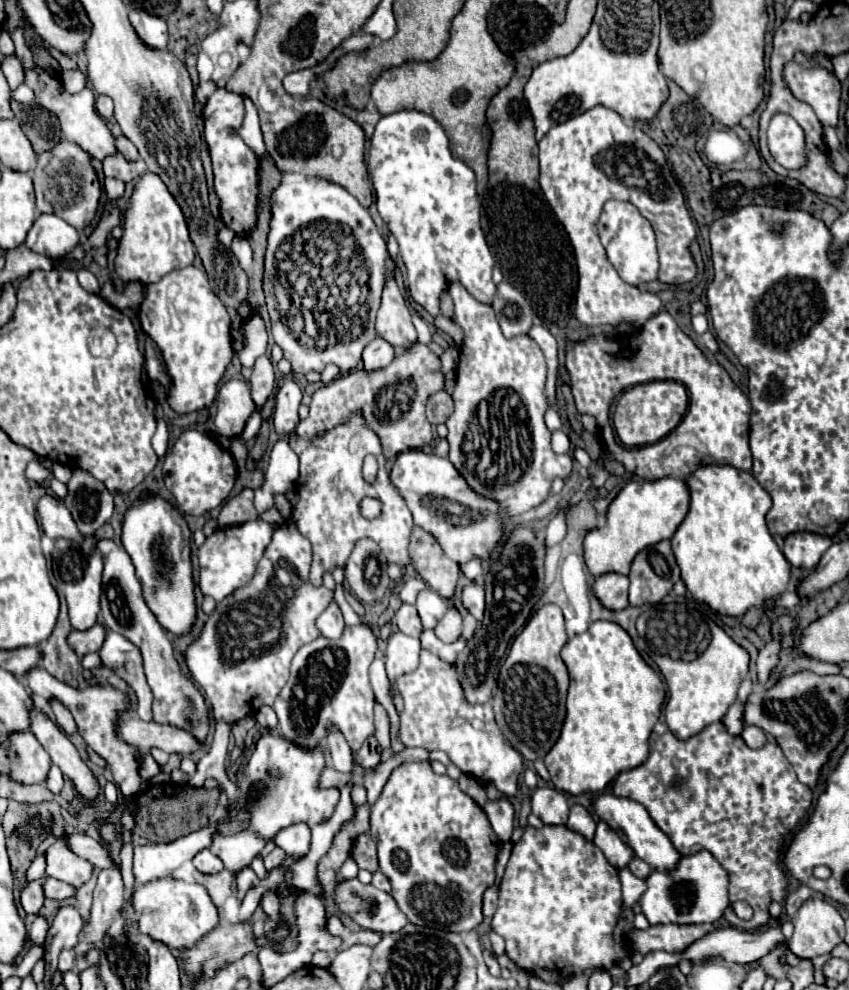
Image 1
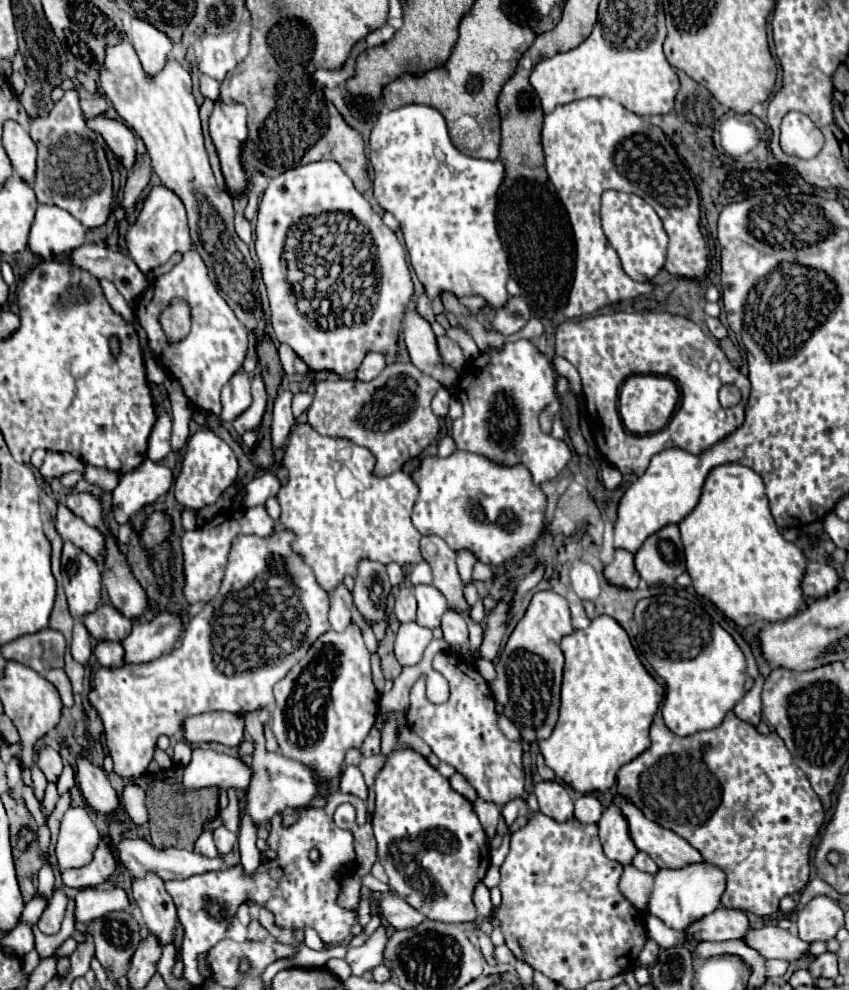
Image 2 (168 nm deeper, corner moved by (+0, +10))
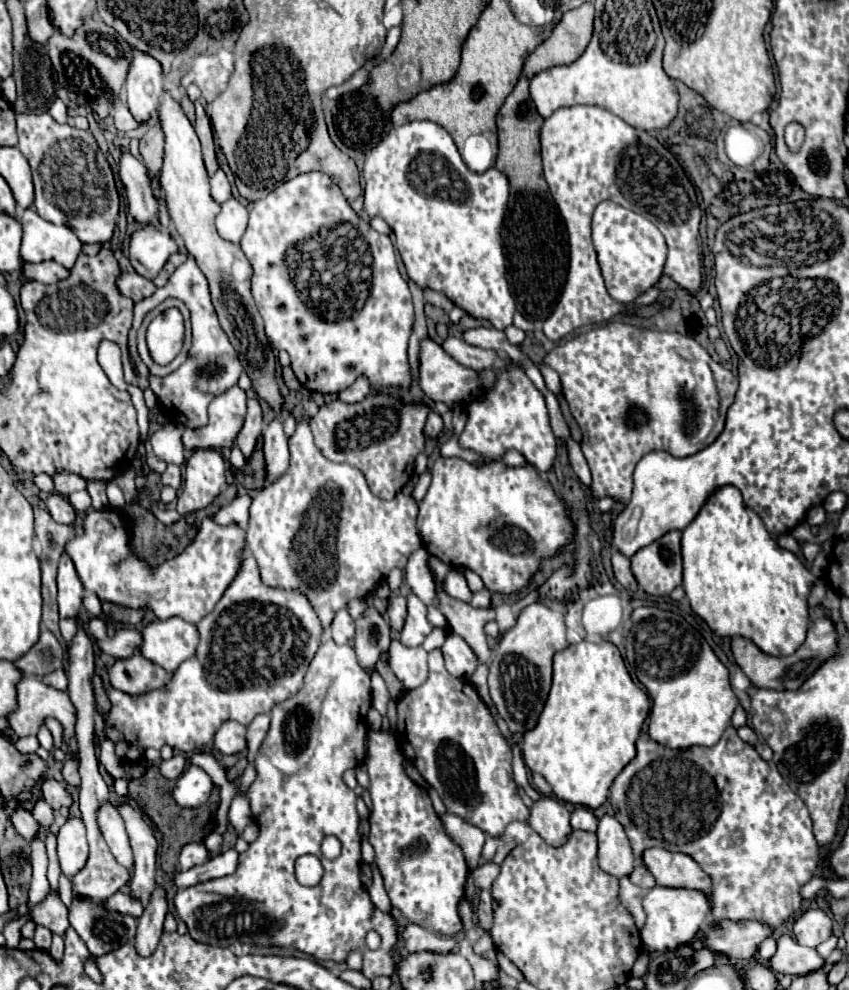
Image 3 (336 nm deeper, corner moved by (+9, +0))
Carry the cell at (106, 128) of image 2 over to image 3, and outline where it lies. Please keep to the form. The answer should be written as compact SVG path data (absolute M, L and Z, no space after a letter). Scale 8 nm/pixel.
M122 149L120 161L118 161L118 173L120 173L120 181L126 187L130 215L138 223L156 223L158 221L158 201L152 195L150 179L140 159L132 157L126 149Z

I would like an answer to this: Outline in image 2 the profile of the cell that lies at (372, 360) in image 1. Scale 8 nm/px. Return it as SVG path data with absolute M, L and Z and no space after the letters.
M369 353L357 371L357 381L375 379L383 371L383 367L385 367L385 357L381 353Z

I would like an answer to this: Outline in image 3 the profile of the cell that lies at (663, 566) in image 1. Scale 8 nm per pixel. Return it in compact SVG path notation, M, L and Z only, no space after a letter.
M670 531L632 557L632 573L648 595L668 595L682 583L680 531Z

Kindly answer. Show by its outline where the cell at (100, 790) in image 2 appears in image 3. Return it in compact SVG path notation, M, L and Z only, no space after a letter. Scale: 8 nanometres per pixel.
M106 801L102 803L102 807L98 809L98 827L112 851L112 855L116 857L116 861L124 867L132 867L132 849L130 849L130 841L122 823L122 817L118 815L118 809Z

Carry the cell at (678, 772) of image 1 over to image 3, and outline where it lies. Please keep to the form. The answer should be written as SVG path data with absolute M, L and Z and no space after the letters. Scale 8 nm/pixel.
M730 725L714 747L668 749L648 735L636 741L636 757L622 769L610 787L610 803L622 823L636 859L648 847L664 847L690 855L712 879L712 919L752 919L780 927L800 909L800 889L812 879L820 859L820 847L812 833L806 803L788 787L774 761L764 761L756 749L744 743Z

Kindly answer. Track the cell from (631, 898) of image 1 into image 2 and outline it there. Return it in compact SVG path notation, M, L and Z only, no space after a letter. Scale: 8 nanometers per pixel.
M625 865L619 887L621 887L621 893L631 901L631 905L635 905L639 911L647 911L649 895L653 889L653 875L643 873L633 865Z

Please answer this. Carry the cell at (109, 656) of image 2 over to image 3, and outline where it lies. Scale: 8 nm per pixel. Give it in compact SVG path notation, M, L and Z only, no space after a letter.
M132 655L128 659L116 659L116 663L108 667L108 679L114 689L120 689L124 693L144 693L162 687L168 681L168 673L162 667L150 663L148 659L142 659L142 655Z

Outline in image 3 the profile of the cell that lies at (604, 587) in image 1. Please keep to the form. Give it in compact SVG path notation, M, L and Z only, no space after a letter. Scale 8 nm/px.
M614 551L614 553L612 553L612 569L614 569L616 581L618 581L624 589L636 591L638 585L636 585L636 579L634 579L632 571L630 571L630 559L626 559L622 553Z

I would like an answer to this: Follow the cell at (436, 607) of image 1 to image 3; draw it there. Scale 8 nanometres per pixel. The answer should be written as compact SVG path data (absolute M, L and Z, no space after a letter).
M410 593L406 599L408 599L408 617L400 633L400 641L408 647L418 647L434 627L428 621L426 605L414 593Z

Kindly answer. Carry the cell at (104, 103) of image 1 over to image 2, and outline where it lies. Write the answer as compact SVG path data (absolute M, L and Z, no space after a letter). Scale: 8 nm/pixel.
M95 95L93 99L81 99L81 111L85 113L87 119L95 119L99 115L103 115L107 111L107 103L105 97Z

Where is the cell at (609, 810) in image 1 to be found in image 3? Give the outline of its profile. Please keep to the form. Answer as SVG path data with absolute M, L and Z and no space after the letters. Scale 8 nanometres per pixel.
M646 849L642 853L642 861L658 885L700 889L710 893L710 877L690 855L672 853L666 849Z

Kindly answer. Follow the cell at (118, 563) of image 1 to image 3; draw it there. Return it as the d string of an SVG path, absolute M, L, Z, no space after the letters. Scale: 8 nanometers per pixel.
M58 493L50 495L46 501L46 509L50 511L52 519L64 525L72 525L76 519L76 509L72 507L72 503L68 501L68 497L62 497Z

